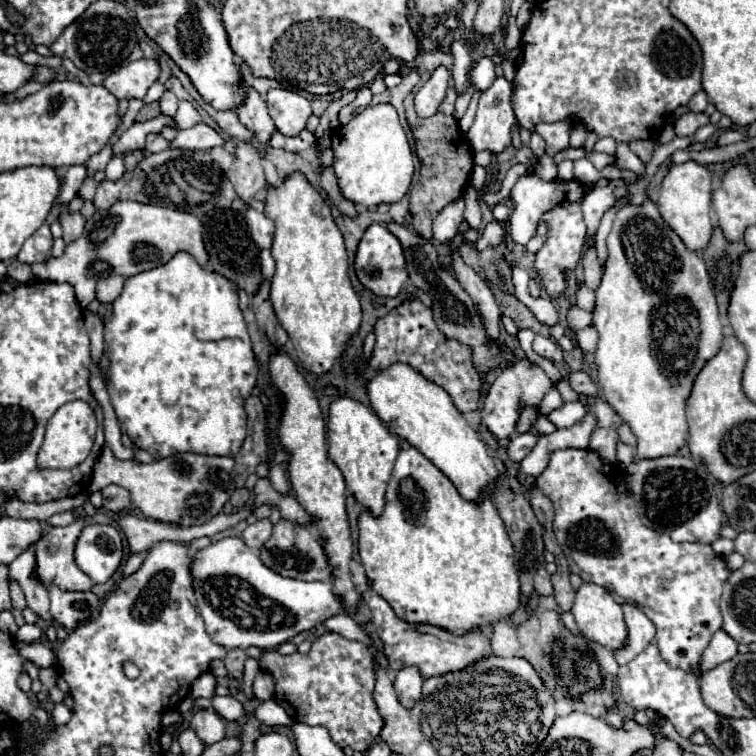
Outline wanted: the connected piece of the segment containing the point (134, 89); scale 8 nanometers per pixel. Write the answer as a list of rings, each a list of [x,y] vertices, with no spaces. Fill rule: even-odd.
[[[138,59],[122,65],[104,79],[104,87],[118,99],[142,99],[160,75],[158,59]]]

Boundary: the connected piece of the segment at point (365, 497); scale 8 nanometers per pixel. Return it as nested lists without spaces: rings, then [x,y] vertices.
[[[338,397],[332,401],[328,413],[328,455],[340,467],[346,487],[352,491],[356,501],[364,503],[364,507],[368,507],[374,515],[380,515],[384,509],[384,493],[398,451],[398,437],[388,431],[384,421],[380,421],[366,403],[352,397]]]

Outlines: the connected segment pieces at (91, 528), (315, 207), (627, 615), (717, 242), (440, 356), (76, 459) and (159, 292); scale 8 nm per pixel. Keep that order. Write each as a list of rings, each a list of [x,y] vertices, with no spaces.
[[[86,525],[76,541],[74,557],[94,583],[106,583],[122,561],[122,537],[112,525]]]
[[[300,171],[284,177],[278,187],[268,185],[264,205],[266,205],[264,213],[274,221],[276,227],[272,243],[276,273],[272,277],[272,293],[270,293],[276,317],[284,327],[284,331],[288,333],[296,349],[296,357],[302,361],[302,365],[312,373],[326,373],[334,365],[334,361],[342,355],[344,345],[358,331],[362,319],[360,301],[348,277],[348,255],[344,247],[344,237],[334,223],[330,207]]]
[[[622,605],[622,609],[624,609],[624,621],[626,621],[628,637],[626,637],[626,643],[614,651],[618,665],[626,665],[628,661],[632,661],[638,653],[644,651],[644,647],[656,635],[654,623],[636,605]]]
[[[714,229],[708,247],[702,251],[702,257],[708,267],[712,287],[716,291],[716,301],[718,301],[722,315],[726,315],[726,311],[728,311],[730,295],[732,295],[734,283],[738,277],[738,269],[740,269],[740,257],[746,251],[748,251],[748,247],[744,245],[744,241],[730,243],[724,239],[720,229]]]
[[[404,301],[400,307],[392,309],[386,317],[378,319],[374,325],[376,347],[370,359],[370,369],[386,369],[396,361],[404,361],[424,373],[424,377],[436,381],[440,387],[448,391],[456,409],[460,413],[476,411],[480,407],[480,373],[472,363],[472,349],[456,339],[448,339],[440,333],[434,323],[432,311],[420,301]]]
[[[70,401],[68,405],[62,405],[54,413],[52,421],[48,421],[48,425],[46,425],[46,437],[44,437],[44,443],[40,449],[40,465],[50,467],[50,469],[58,469],[58,467],[72,469],[74,465],[82,463],[94,445],[96,427],[98,427],[98,423],[96,423],[94,411],[90,409],[88,403]]]
[[[176,253],[172,261],[166,265],[160,265],[156,269],[138,273],[136,277],[128,277],[124,283],[122,295],[112,303],[112,317],[104,323],[104,343],[106,343],[106,357],[110,361],[108,367],[108,393],[114,407],[114,413],[118,417],[118,423],[122,427],[122,433],[126,433],[132,443],[138,449],[146,449],[154,457],[170,457],[174,453],[200,453],[200,455],[228,455],[234,457],[240,451],[240,445],[246,437],[246,411],[244,411],[244,399],[252,393],[256,385],[258,375],[258,363],[252,351],[250,335],[244,333],[244,317],[238,307],[238,289],[228,281],[226,277],[220,277],[218,273],[212,273],[196,263],[196,259],[188,253]]]

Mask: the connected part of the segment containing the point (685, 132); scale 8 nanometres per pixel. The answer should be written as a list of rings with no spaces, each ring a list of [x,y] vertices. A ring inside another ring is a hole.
[[[702,112],[702,113],[684,113],[678,121],[676,121],[676,125],[674,125],[674,131],[676,131],[676,135],[678,137],[688,137],[694,135],[694,133],[700,127],[708,124],[710,122],[710,117]]]

